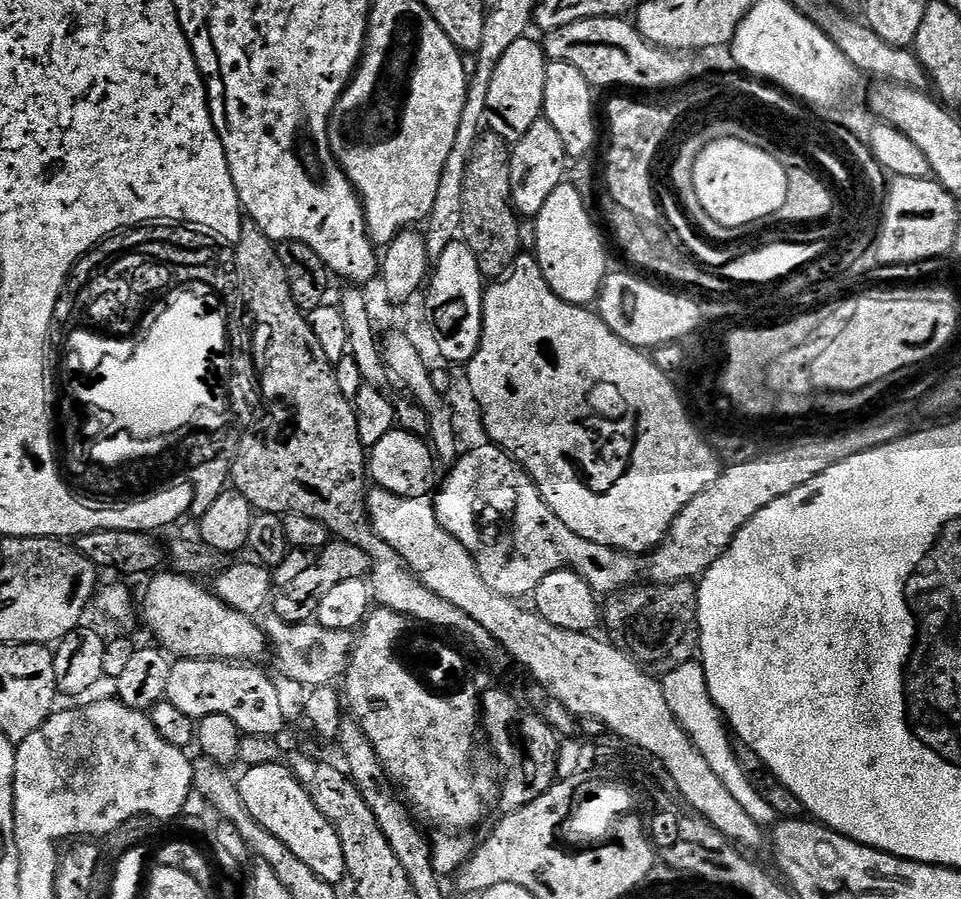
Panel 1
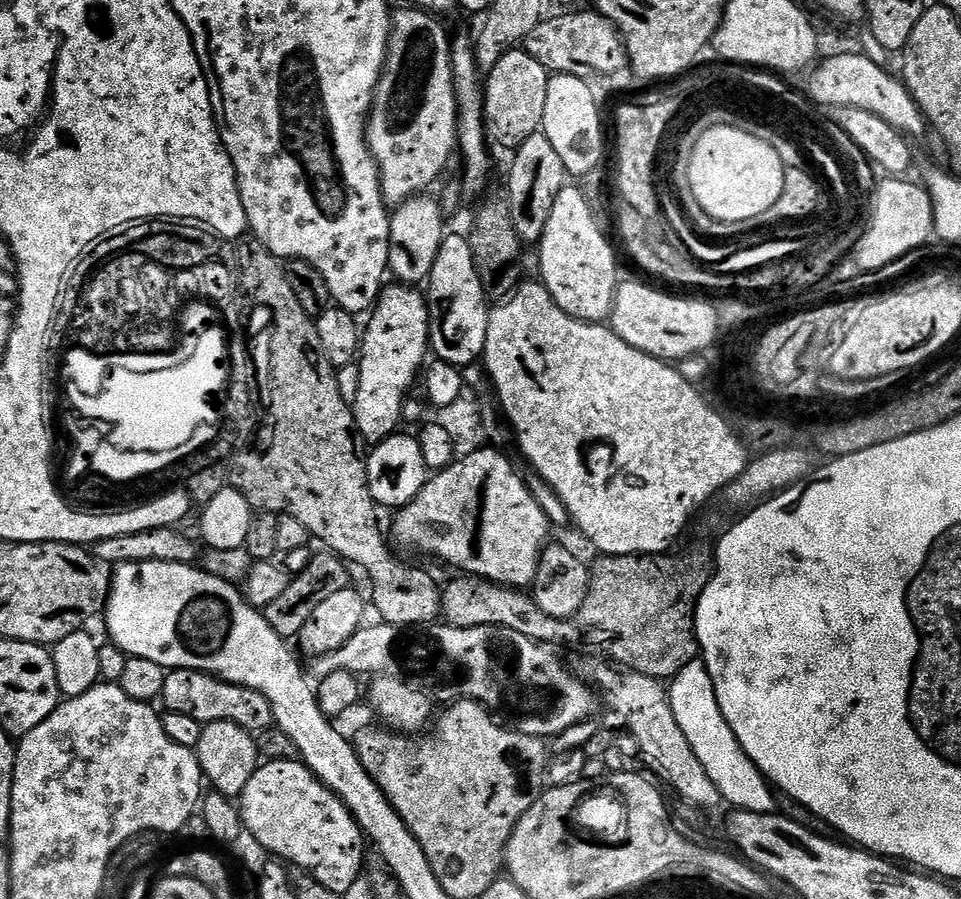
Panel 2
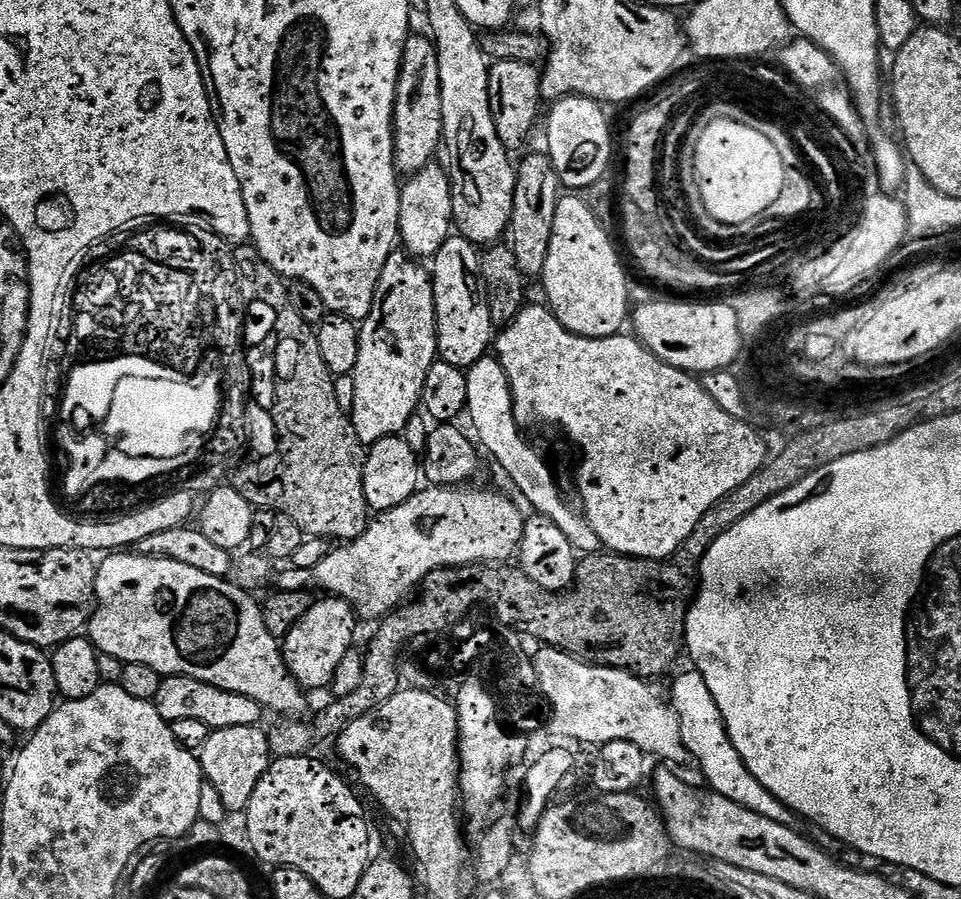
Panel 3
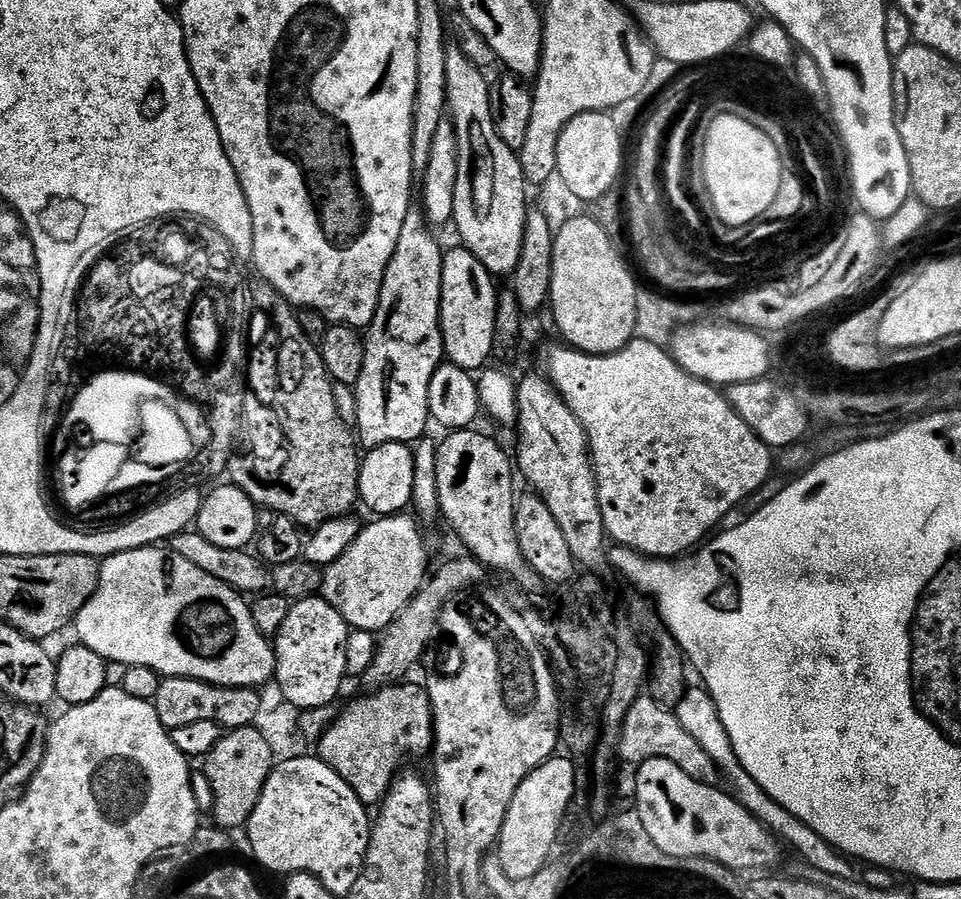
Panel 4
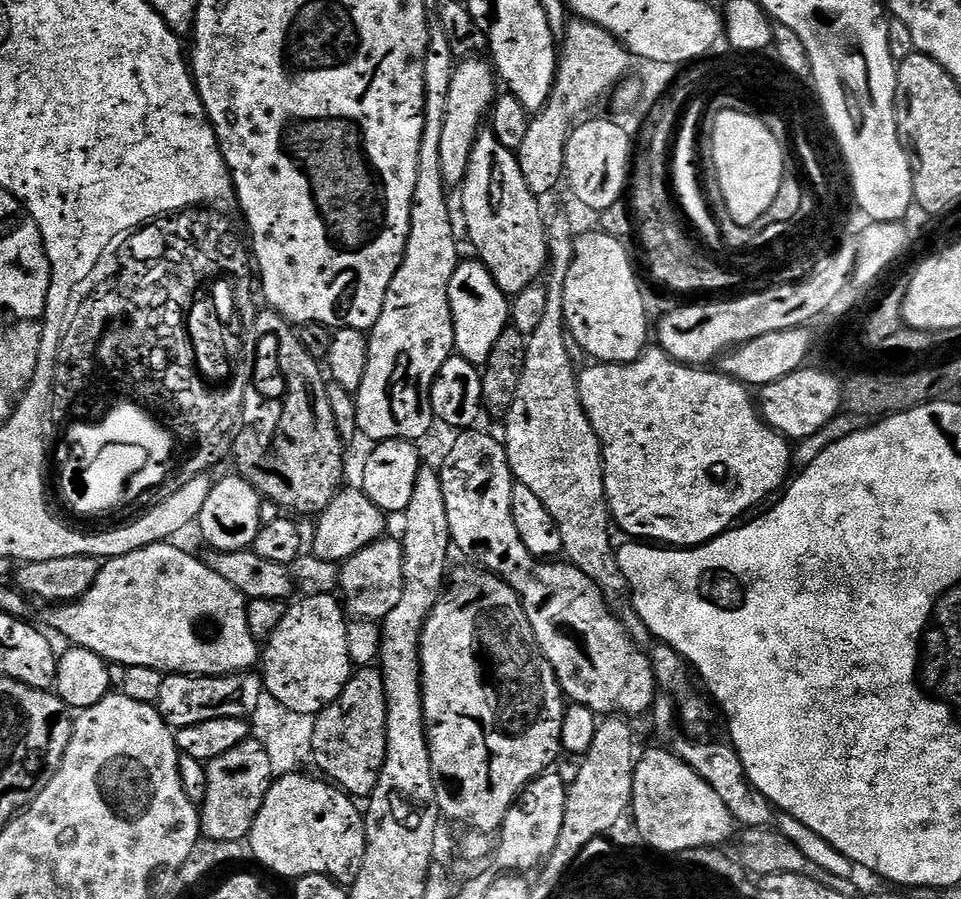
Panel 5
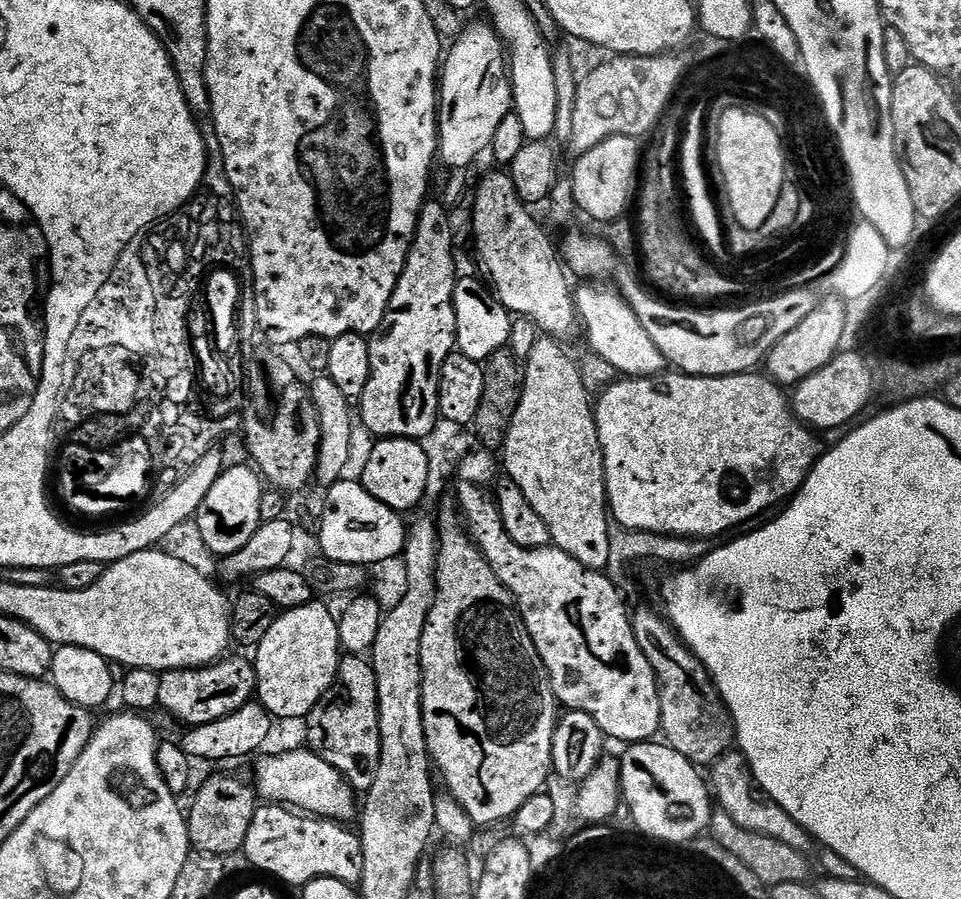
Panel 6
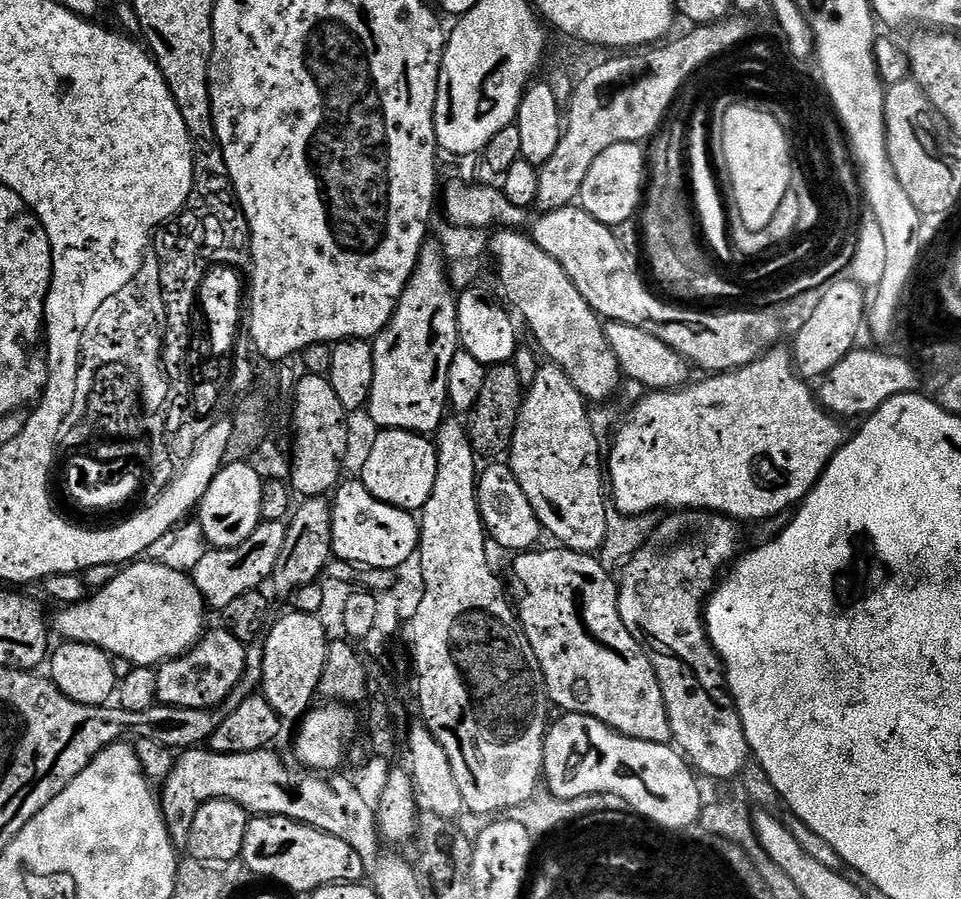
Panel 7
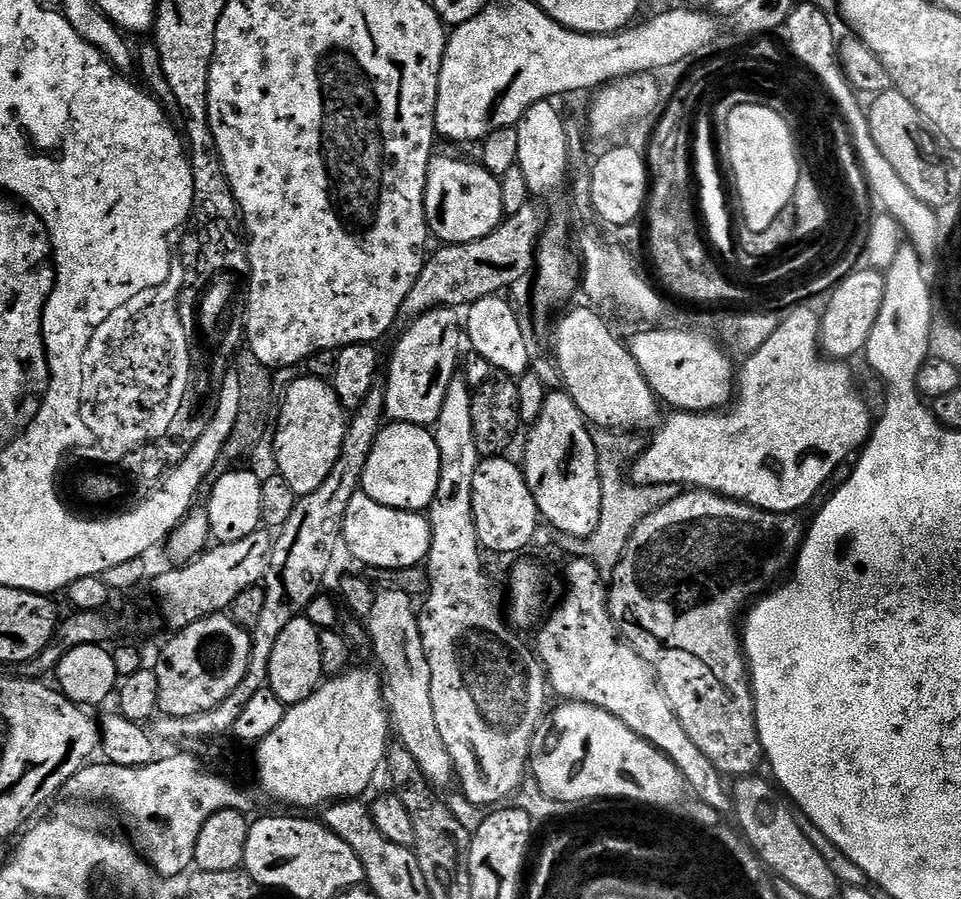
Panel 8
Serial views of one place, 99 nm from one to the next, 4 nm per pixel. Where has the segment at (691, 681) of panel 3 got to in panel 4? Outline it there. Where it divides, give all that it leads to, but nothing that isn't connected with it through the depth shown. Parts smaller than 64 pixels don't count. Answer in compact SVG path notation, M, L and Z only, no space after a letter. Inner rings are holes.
M694 686L689 687L674 711L682 724L682 728L697 739L698 744L702 746L702 750L710 758L713 758L715 764L719 766L721 773L727 779L729 776L732 782L732 788L730 787L731 793L741 806L746 810L750 810L761 824L766 825L769 831L775 833L777 839L780 839L785 845L790 844L804 858L803 861L807 865L823 870L823 872L832 874L832 876L838 876L838 878L855 879L856 872L854 872L854 868L851 865L853 863L847 857L844 857L832 845L826 843L816 831L810 830L800 819L794 818L780 803L774 802L762 790L758 782L754 781L750 774L746 773L745 768L738 762L733 743L730 742L729 735L726 734L726 728L722 725L717 704L713 702L713 698L709 695L707 689L700 686L697 686L697 688L694 688Z

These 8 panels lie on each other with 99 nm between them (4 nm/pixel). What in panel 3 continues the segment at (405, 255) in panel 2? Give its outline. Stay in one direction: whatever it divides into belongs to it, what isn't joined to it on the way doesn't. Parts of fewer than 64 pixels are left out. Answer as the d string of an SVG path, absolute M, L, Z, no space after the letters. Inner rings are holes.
M430 163L422 170L411 173L400 189L400 240L405 244L403 247L407 255L413 258L435 256L454 232L452 180L449 169L444 166L439 168L438 164Z

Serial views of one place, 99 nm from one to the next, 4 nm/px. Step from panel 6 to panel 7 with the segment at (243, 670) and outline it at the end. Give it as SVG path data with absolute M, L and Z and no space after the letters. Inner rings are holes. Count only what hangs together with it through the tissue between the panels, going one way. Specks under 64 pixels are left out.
M217 627L217 632L205 631L198 643L188 652L166 660L159 665L157 701L170 706L187 708L215 708L238 686L246 662L246 648L227 628Z

